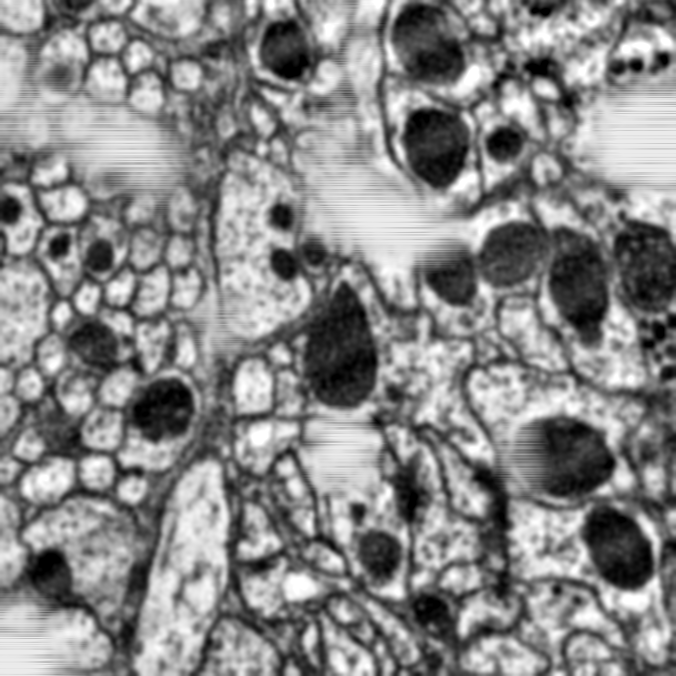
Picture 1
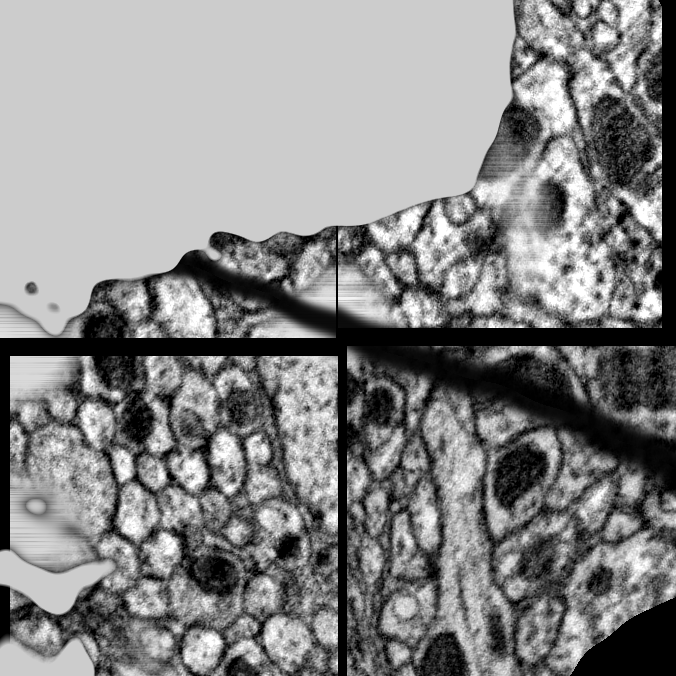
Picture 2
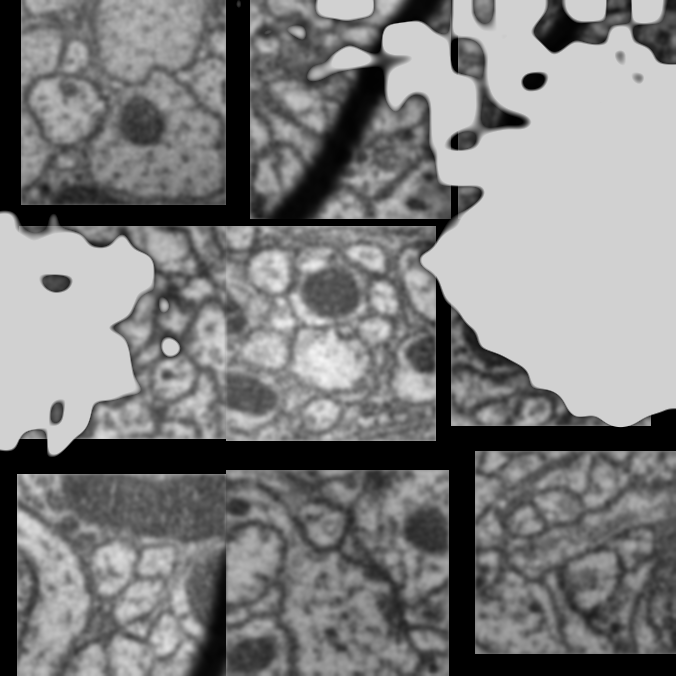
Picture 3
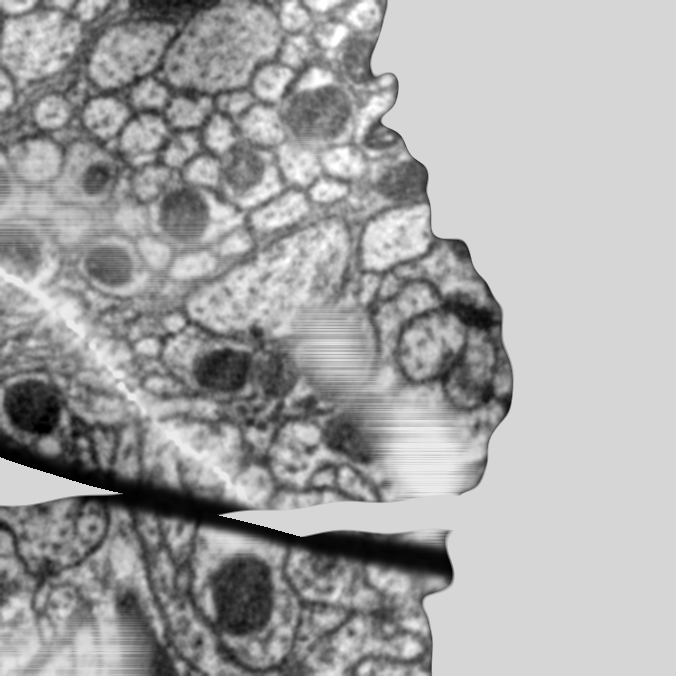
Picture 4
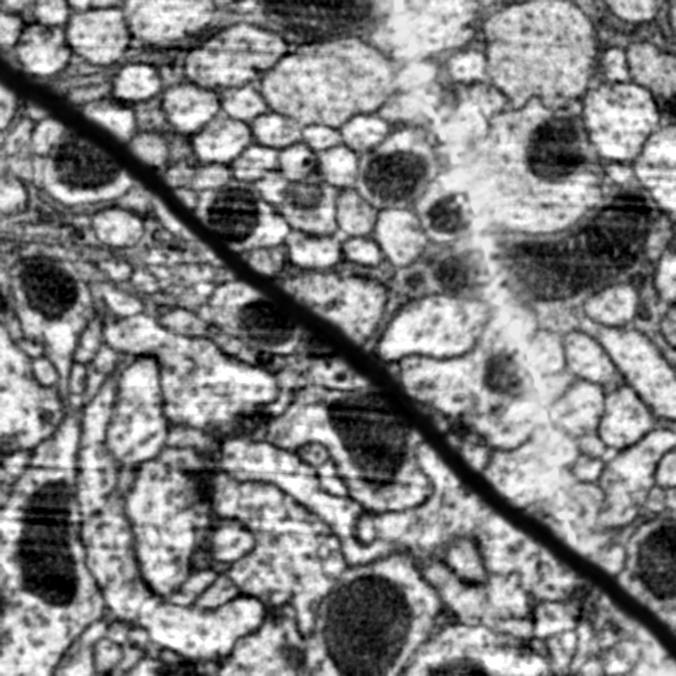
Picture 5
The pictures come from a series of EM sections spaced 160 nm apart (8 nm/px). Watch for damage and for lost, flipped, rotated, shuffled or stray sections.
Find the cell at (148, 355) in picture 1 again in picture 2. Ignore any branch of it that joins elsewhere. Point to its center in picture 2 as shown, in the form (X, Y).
(195, 416)

